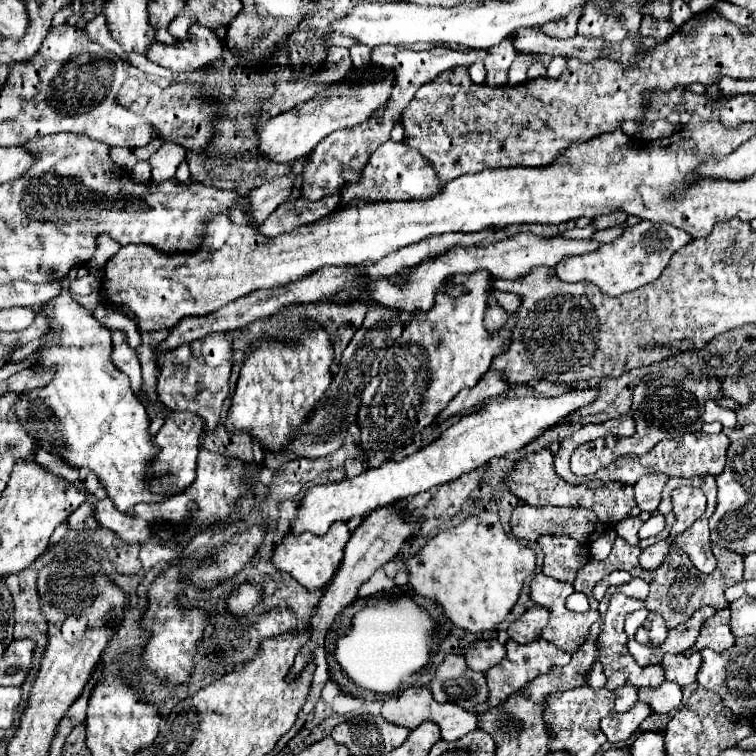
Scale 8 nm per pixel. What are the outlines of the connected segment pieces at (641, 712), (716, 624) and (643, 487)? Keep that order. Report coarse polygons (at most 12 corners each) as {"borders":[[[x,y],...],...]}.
{"borders":[[[638,701],[626,713],[614,713],[600,721],[610,743],[624,743],[652,713]],[[716,611],[704,621],[688,655],[706,647],[724,651],[734,645],[730,611]],[[660,473],[644,475],[634,485],[636,503],[654,513],[660,505]]]}

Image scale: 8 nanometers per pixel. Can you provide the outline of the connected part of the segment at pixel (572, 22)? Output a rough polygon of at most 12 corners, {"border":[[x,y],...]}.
{"border":[[584,7],[576,9],[572,17],[542,25],[552,37],[574,37],[576,23]]}

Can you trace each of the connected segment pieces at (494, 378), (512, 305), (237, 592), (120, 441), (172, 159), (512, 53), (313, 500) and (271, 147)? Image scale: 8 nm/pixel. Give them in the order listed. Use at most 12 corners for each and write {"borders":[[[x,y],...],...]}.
{"borders":[[[490,369],[478,383],[484,399],[510,389],[502,371]],[[494,293],[510,317],[516,317],[516,305],[520,305],[512,293]],[[242,583],[228,597],[228,609],[248,613],[262,597],[260,587]],[[64,289],[18,417],[120,511],[152,493],[160,447],[110,331]],[[164,143],[152,157],[152,181],[175,176],[186,149]],[[514,37],[488,49],[486,85],[508,83],[508,69],[518,55]],[[596,389],[498,397],[430,445],[310,487],[290,523],[324,535],[536,441]],[[350,47],[352,83],[258,127],[278,163],[308,155],[328,133],[370,119],[394,75],[372,69],[372,49]]]}

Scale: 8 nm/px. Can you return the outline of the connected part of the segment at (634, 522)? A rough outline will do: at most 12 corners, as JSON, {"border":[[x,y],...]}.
{"border":[[648,513],[624,519],[616,525],[620,537],[630,545],[638,545],[638,529],[648,519]]}

